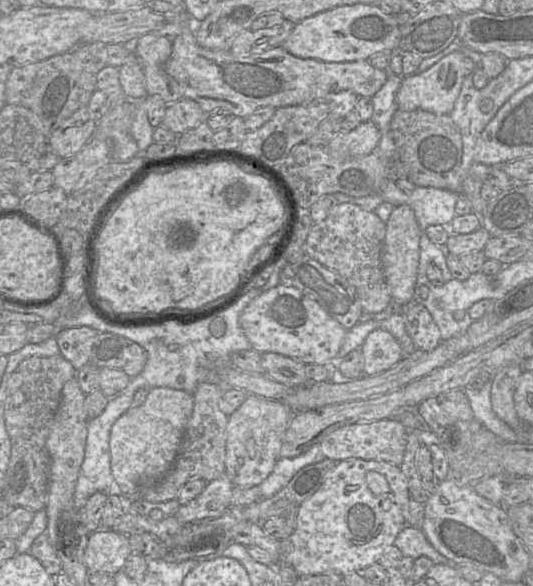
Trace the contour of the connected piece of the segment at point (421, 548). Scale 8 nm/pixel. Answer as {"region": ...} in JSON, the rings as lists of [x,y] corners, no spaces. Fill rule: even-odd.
{"region":[[[406,526],[394,541],[404,556],[417,559],[421,556],[430,558],[435,564],[450,564],[448,558],[438,552],[428,541],[423,531],[419,528]]]}

